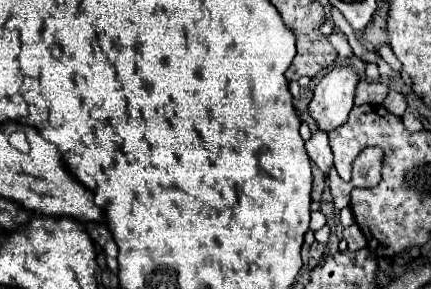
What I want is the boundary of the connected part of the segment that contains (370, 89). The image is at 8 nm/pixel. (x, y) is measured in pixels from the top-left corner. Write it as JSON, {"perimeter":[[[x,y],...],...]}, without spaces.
{"perimeter":[[[363,79],[357,85],[354,104],[357,106],[365,104],[382,105],[383,99],[387,97],[387,93],[389,93],[387,85]]]}

